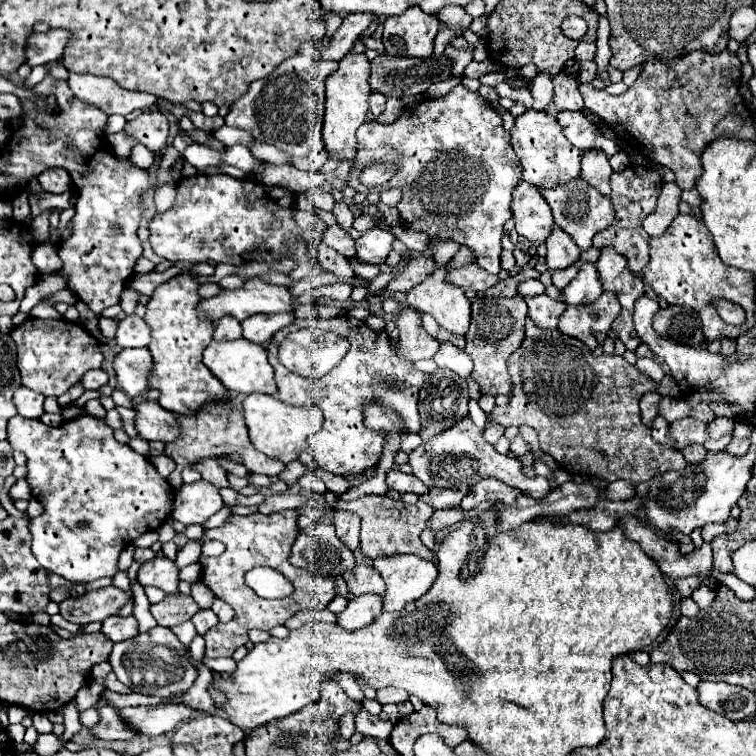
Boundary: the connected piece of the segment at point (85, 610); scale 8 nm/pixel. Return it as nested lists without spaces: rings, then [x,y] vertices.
[[[108,586],[102,590],[86,592],[80,598],[68,598],[60,602],[60,614],[80,626],[86,626],[90,622],[102,622],[104,618],[116,614],[124,604],[128,602],[128,594]]]

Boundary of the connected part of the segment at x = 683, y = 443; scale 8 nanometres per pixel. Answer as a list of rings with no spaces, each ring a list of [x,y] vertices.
[[[682,418],[670,424],[668,436],[674,442],[676,450],[684,450],[690,444],[704,444],[708,438],[708,432],[704,422],[696,422],[696,418]]]

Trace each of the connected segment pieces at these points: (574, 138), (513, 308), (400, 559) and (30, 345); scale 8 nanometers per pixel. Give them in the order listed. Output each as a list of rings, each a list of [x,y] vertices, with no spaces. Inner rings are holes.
[[[558,112],[556,114],[558,124],[562,126],[564,136],[582,152],[588,150],[602,150],[608,158],[620,152],[620,144],[602,136],[596,126],[582,114],[582,112]]]
[[[522,296],[514,298],[472,298],[472,320],[466,334],[466,354],[472,356],[474,372],[472,380],[480,386],[482,394],[500,396],[512,394],[512,378],[506,368],[508,356],[520,348],[524,340],[524,320],[526,320],[526,302]]]
[[[396,554],[388,558],[376,558],[372,564],[386,582],[384,612],[398,612],[404,604],[414,602],[428,592],[438,576],[434,562],[418,558],[414,554]]]
[[[28,318],[24,324],[14,326],[10,336],[16,342],[18,350],[16,354],[18,354],[22,384],[44,396],[62,396],[76,382],[80,382],[84,372],[100,368],[104,358],[98,340],[90,332],[86,332],[80,324],[66,320]]]

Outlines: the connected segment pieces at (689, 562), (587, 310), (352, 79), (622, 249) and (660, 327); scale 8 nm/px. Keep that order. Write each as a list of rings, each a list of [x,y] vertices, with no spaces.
[[[624,516],[624,518],[620,518],[620,520],[618,520],[618,526],[624,530],[624,536],[626,536],[626,538],[630,538],[630,540],[634,540],[634,542],[638,542],[638,544],[642,546],[642,550],[658,564],[658,568],[660,568],[666,576],[670,576],[670,578],[682,578],[682,576],[702,574],[702,576],[706,576],[708,582],[710,582],[708,588],[714,590],[714,588],[718,586],[718,582],[716,582],[716,578],[710,576],[710,568],[712,568],[712,548],[710,548],[710,540],[712,540],[714,536],[718,536],[718,534],[724,534],[724,532],[732,534],[732,532],[736,530],[736,526],[738,526],[738,520],[736,520],[736,518],[728,518],[724,524],[708,524],[708,526],[704,526],[704,528],[702,528],[704,546],[698,548],[698,550],[694,550],[694,552],[690,552],[688,556],[682,556],[682,554],[678,552],[678,546],[676,546],[674,542],[668,542],[666,538],[662,538],[660,534],[656,534],[650,526],[644,526],[636,516]]]
[[[604,292],[588,306],[568,306],[560,316],[558,330],[566,336],[582,340],[586,346],[590,346],[590,350],[594,350],[598,346],[596,334],[608,334],[618,314],[620,302],[616,294]]]
[[[348,54],[340,60],[340,68],[326,78],[326,112],[322,126],[324,148],[330,158],[348,160],[356,154],[356,130],[366,122],[368,114],[368,98],[370,98],[370,62],[364,54]]]
[[[628,166],[622,172],[612,174],[612,204],[616,210],[616,216],[612,224],[594,236],[594,248],[602,250],[606,246],[612,246],[618,254],[622,254],[628,260],[628,270],[632,274],[640,274],[648,262],[648,240],[650,236],[642,228],[642,220],[656,210],[656,200],[660,196],[662,178],[656,170],[644,168],[644,166]]]
[[[668,306],[666,310],[660,308],[656,312],[656,318],[652,320],[652,326],[662,338],[668,338],[678,344],[700,346],[704,342],[700,316],[692,308],[682,306]]]

